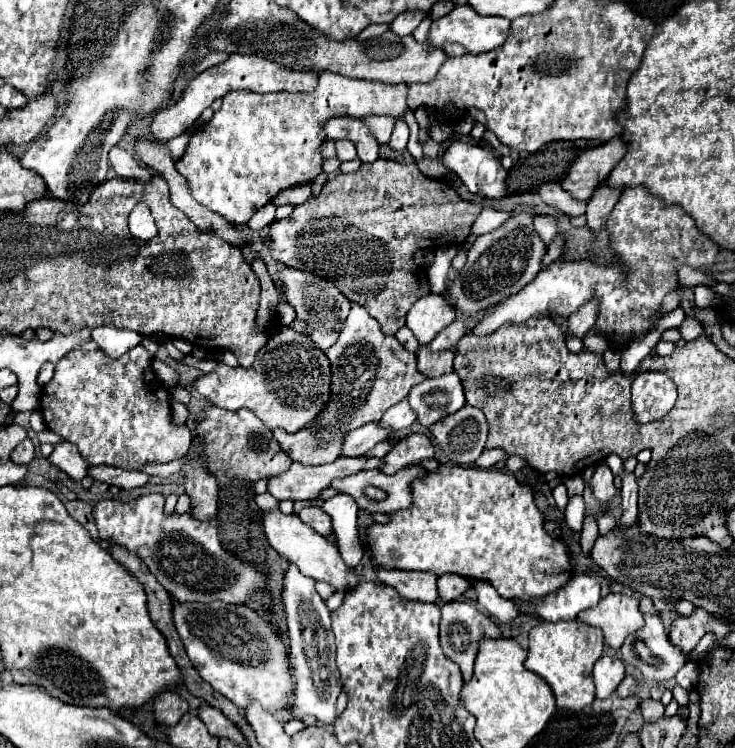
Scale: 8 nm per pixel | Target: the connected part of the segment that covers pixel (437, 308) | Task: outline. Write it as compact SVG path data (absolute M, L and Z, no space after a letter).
M428 294L410 308L406 316L406 326L420 340L420 344L426 344L450 322L454 322L454 318L456 308L446 300L446 296Z

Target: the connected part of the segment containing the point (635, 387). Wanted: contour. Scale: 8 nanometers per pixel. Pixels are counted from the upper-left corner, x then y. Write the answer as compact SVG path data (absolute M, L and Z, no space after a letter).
M656 370L638 372L632 380L632 408L638 422L654 422L666 416L676 402L676 384Z

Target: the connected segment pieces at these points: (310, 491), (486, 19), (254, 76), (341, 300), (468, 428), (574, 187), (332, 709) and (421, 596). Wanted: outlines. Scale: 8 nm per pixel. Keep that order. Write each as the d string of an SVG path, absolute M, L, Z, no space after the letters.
M366 456L338 458L322 466L304 466L294 462L286 474L268 480L268 492L276 500L316 500L326 488L330 488L332 480L362 472L366 460Z
M458 4L458 6L454 6L454 10L448 16L432 22L428 42L436 48L442 48L446 42L458 42L464 48L468 48L468 52L480 54L480 52L488 52L488 50L502 46L506 42L508 34L510 34L510 20L500 18L500 16L482 16L482 14L474 12L474 8L470 8L470 4Z
M230 56L226 62L212 66L208 70L204 70L202 74L198 74L184 90L182 98L176 102L176 106L172 108L164 108L160 110L156 116L152 116L150 124L148 124L148 132L152 136L154 142L158 144L166 144L172 138L184 134L202 114L204 108L208 108L216 98L224 98L224 94L228 94L230 90L252 90L252 92L280 92L280 90L288 90L288 92L312 92L318 84L318 76L320 72L314 70L292 70L292 68L282 68L282 64L266 60L262 56Z
M284 268L278 272L278 278L286 286L286 300L296 310L296 318L300 318L308 324L308 336L316 342L316 346L320 350L328 350L336 342L338 332L348 316L350 302L346 300L346 296L342 296L332 284L328 284L328 280L318 278L310 272L304 272L304 270Z
M464 406L442 422L432 424L430 432L452 464L470 466L484 450L488 422L480 408Z
M620 136L608 140L602 146L582 152L576 158L574 168L570 168L570 172L562 180L562 188L568 190L578 200L588 200L594 188L602 184L608 178L608 174L614 170L614 166L622 160L624 152L626 152L626 142Z
M294 564L288 566L284 574L282 604L288 620L288 640L290 640L290 658L296 674L296 696L294 712L296 718L314 716L322 724L334 724L336 720L336 698L342 692L342 682L336 668L334 656L334 634L330 628L330 612L324 600L316 592L316 582L302 576Z
M382 566L374 568L376 580L380 584L392 586L406 600L434 602L438 598L436 578L432 572L406 572L406 570L388 570Z

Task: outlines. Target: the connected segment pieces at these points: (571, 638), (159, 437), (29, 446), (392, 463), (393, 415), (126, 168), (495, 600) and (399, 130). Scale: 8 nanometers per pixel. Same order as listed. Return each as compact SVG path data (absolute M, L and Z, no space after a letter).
M542 622L530 630L530 648L524 666L538 674L552 688L558 710L568 712L588 712L594 702L594 682L592 666L602 656L604 638L602 630L572 622Z
M94 340L80 344L74 352L68 352L56 362L52 380L40 390L40 414L44 416L46 428L76 444L90 466L106 464L122 470L142 470L148 464L166 464L182 458L190 448L192 436L186 426L172 422L170 394L162 380L154 374L152 360L154 356L142 344L126 352L126 356L120 356L120 360L110 360L110 356L106 356Z
M26 438L22 444L16 446L16 450L12 452L12 460L16 464L30 464L34 458L34 444L30 442L30 438Z
M408 434L406 440L396 444L396 448L384 458L380 464L380 470L384 474L394 474L414 462L432 460L434 458L434 446L426 434Z
M402 400L400 404L392 406L384 416L382 416L382 424L386 424L386 428L390 428L390 432L408 428L412 422L416 420L416 414L412 412L412 408L408 406L406 400Z
M114 146L110 150L108 158L110 158L110 164L116 170L116 174L120 174L120 176L132 176L132 178L136 178L140 182L148 182L150 180L148 170L140 168L138 162L132 158L132 154L126 152L126 150L122 150L120 146Z
M476 582L474 584L476 592L478 592L478 602L500 622L510 622L512 618L516 618L518 610L514 608L512 600L502 598L488 582Z
M396 120L396 124L394 124L394 130L392 130L392 136L390 136L390 142L388 142L388 146L392 148L392 150L398 150L398 152L402 152L402 150L406 150L406 144L408 144L408 126L404 124L404 120Z

